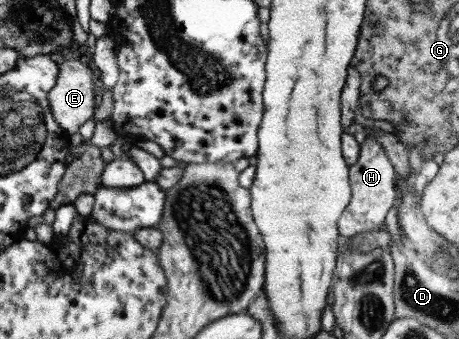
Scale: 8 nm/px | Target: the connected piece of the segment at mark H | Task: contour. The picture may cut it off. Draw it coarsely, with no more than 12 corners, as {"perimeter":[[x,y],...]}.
{"perimeter":[[366,138],[349,166],[343,238],[385,226],[396,174],[384,146]]}

